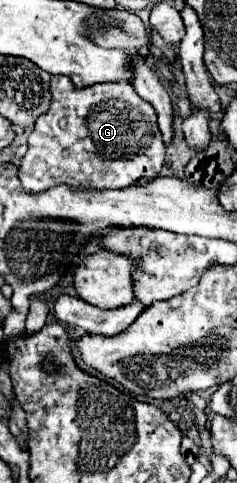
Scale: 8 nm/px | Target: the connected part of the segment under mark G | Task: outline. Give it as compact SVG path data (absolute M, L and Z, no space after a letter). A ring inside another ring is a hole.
M52 76L50 92L50 110L36 120L34 132L28 138L28 152L18 168L18 178L26 192L42 192L58 184L94 190L128 188L140 180L152 180L160 174L166 146L158 130L156 110L136 94L130 82L108 82L76 88L68 76Z

